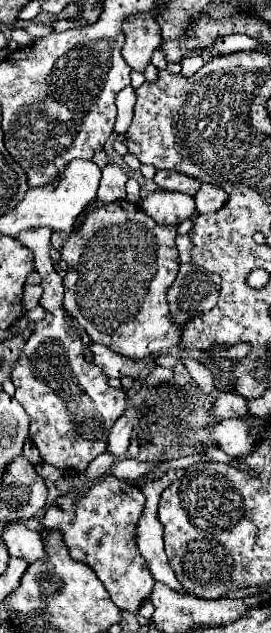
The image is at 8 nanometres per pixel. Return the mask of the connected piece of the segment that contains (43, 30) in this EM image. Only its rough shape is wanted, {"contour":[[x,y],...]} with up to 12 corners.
{"contour":[[30,23],[26,27],[34,39],[50,35],[54,29],[48,23]]}

